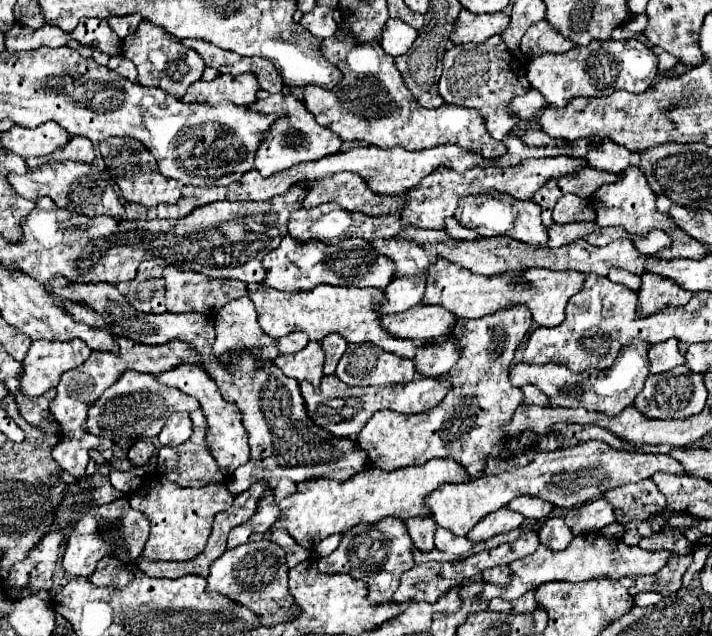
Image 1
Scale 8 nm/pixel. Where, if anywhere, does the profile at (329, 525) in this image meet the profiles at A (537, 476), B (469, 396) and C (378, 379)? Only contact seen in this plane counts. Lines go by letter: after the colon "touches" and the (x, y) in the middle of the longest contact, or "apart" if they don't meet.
A: touches (438, 487)
B: touches (424, 463)
C: apart

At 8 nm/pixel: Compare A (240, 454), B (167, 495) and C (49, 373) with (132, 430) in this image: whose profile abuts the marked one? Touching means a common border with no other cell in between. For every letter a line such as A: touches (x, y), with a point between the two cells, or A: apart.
A: touches (178, 389)
B: apart
C: apart

